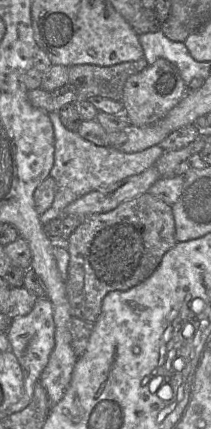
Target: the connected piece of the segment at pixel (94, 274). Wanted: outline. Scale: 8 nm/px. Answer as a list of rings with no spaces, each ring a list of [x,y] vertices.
[[[149,193],[125,201],[112,211],[83,217],[67,242],[70,260],[65,284],[71,315],[95,323],[108,293],[127,291],[147,280],[158,268],[164,254],[176,243],[172,207]]]

